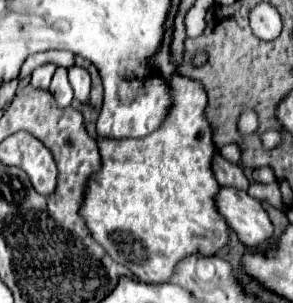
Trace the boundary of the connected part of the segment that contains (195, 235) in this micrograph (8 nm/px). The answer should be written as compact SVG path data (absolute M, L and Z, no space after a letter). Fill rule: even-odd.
M168 76L166 84L170 88L172 106L158 130L144 138L96 138L102 168L94 172L84 190L84 200L80 204L80 216L90 230L92 238L108 252L108 256L126 266L142 282L166 282L174 270L174 264L188 254L216 254L228 240L228 228L214 210L212 196L218 190L218 182L210 170L210 158L216 154L212 132L204 120L206 92L200 82Z

